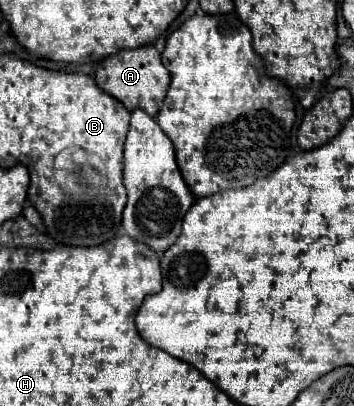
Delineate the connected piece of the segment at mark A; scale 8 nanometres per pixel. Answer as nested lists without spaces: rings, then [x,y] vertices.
[[[144,45],[136,49],[122,49],[116,55],[110,55],[100,61],[96,69],[96,83],[102,87],[108,95],[122,101],[122,105],[128,111],[144,109],[148,115],[156,117],[160,111],[160,105],[166,97],[168,85],[170,85],[170,71],[162,65],[160,53],[154,45]]]

